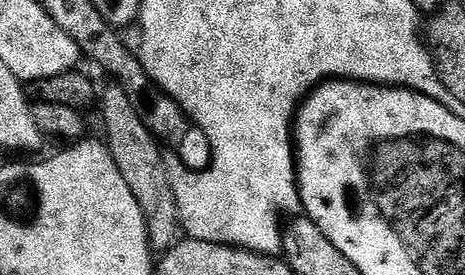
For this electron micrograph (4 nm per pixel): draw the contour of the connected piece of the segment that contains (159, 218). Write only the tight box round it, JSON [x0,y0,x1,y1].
[100,85,180,253]

